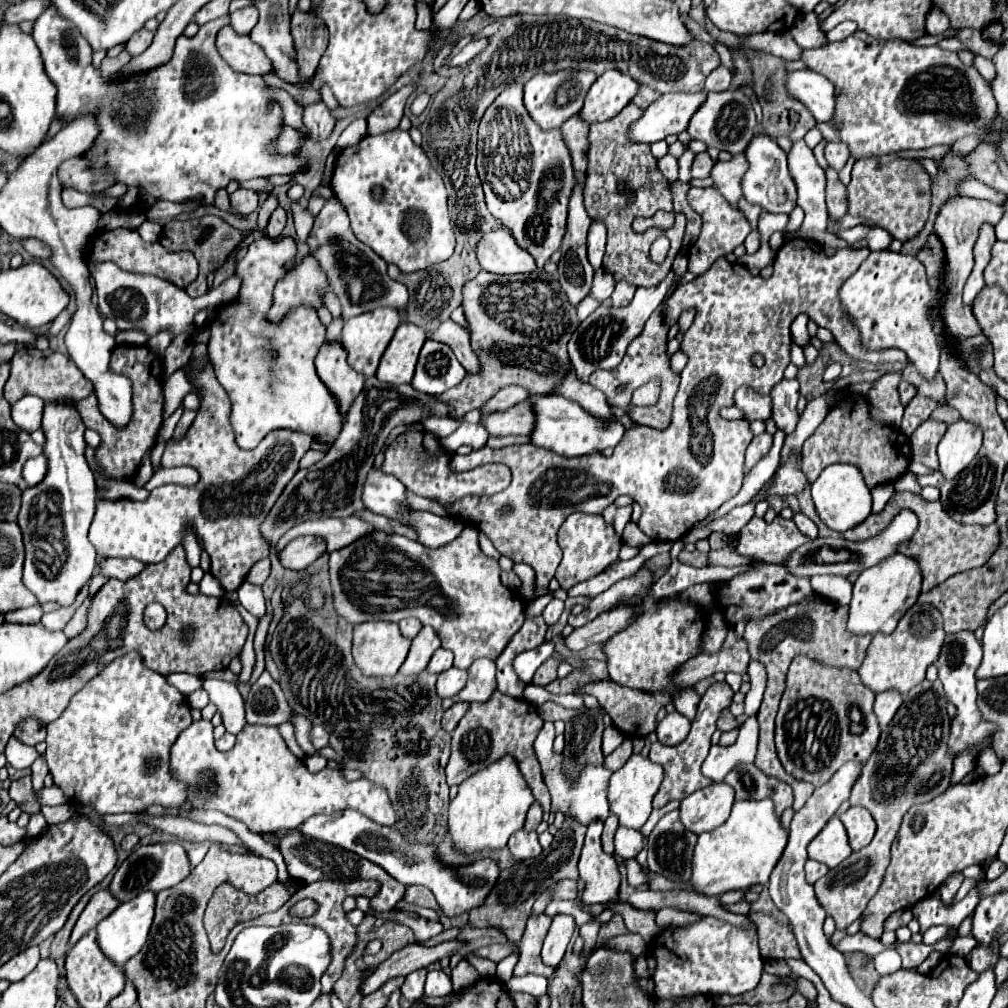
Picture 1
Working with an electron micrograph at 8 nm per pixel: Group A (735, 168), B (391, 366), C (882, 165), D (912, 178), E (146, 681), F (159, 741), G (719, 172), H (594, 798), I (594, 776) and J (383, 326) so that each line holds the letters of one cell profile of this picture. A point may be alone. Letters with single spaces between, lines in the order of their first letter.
A G
B
C D
E F
H I
J

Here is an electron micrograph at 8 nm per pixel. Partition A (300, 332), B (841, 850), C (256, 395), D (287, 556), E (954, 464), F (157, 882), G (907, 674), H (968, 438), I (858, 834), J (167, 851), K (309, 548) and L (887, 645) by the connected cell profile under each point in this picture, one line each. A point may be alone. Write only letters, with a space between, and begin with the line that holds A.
A C
B
D K
E H
F J
G L
I

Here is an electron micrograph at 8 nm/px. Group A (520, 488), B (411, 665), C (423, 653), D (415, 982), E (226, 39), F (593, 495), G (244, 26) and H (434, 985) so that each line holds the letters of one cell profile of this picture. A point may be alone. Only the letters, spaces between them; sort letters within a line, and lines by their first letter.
A F
B C
D
E
G
H

